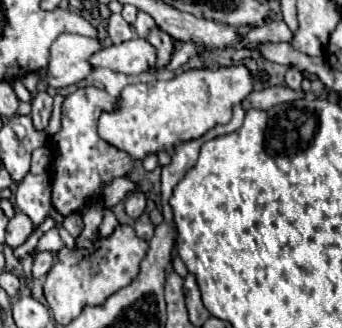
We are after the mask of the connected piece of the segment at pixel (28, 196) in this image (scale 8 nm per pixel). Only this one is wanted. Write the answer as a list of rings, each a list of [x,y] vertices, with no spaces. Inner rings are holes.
[[[27,174],[17,184],[17,206],[33,220],[35,226],[39,226],[49,216],[49,204],[51,204],[51,178],[49,174]]]

